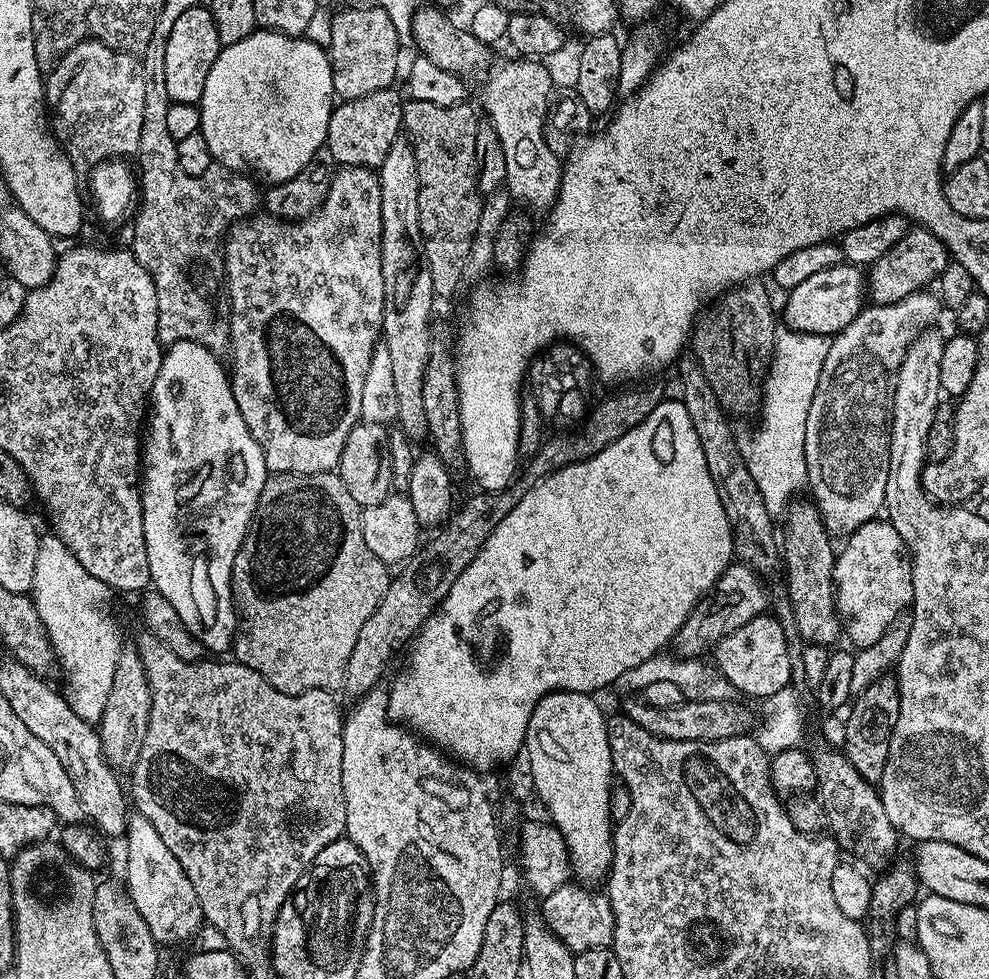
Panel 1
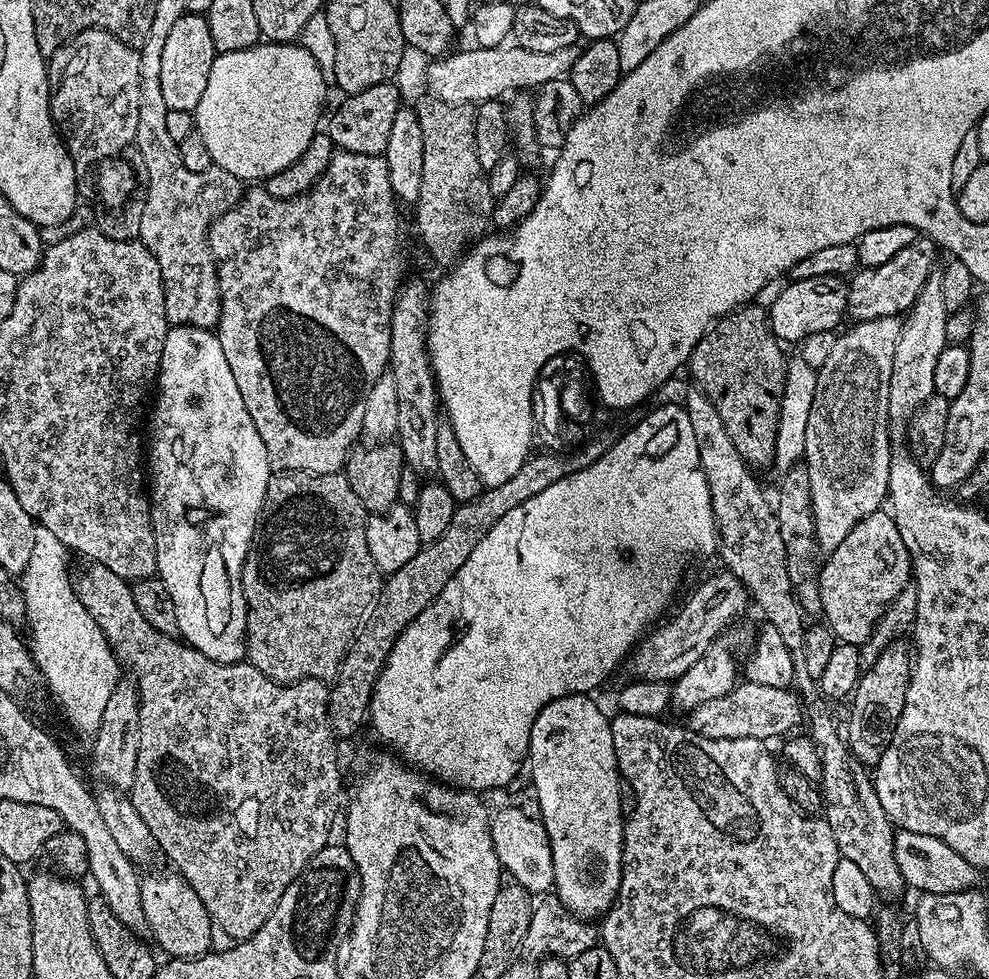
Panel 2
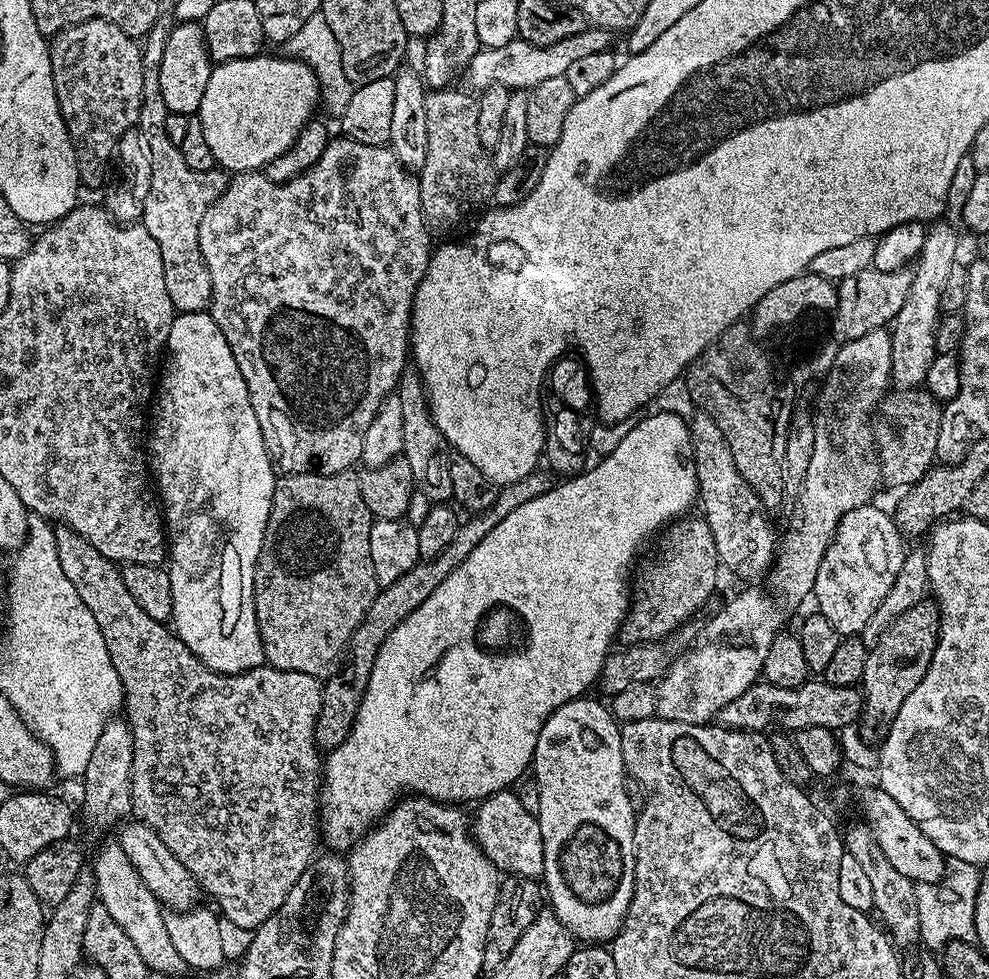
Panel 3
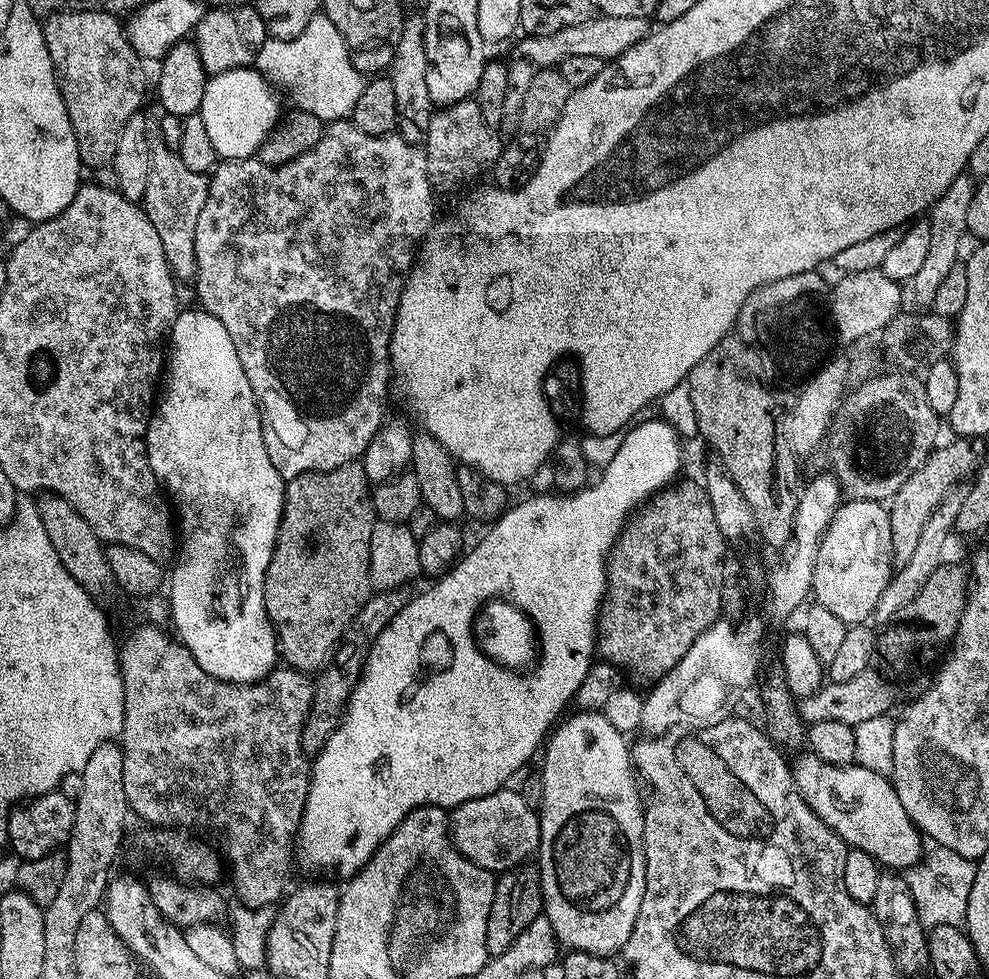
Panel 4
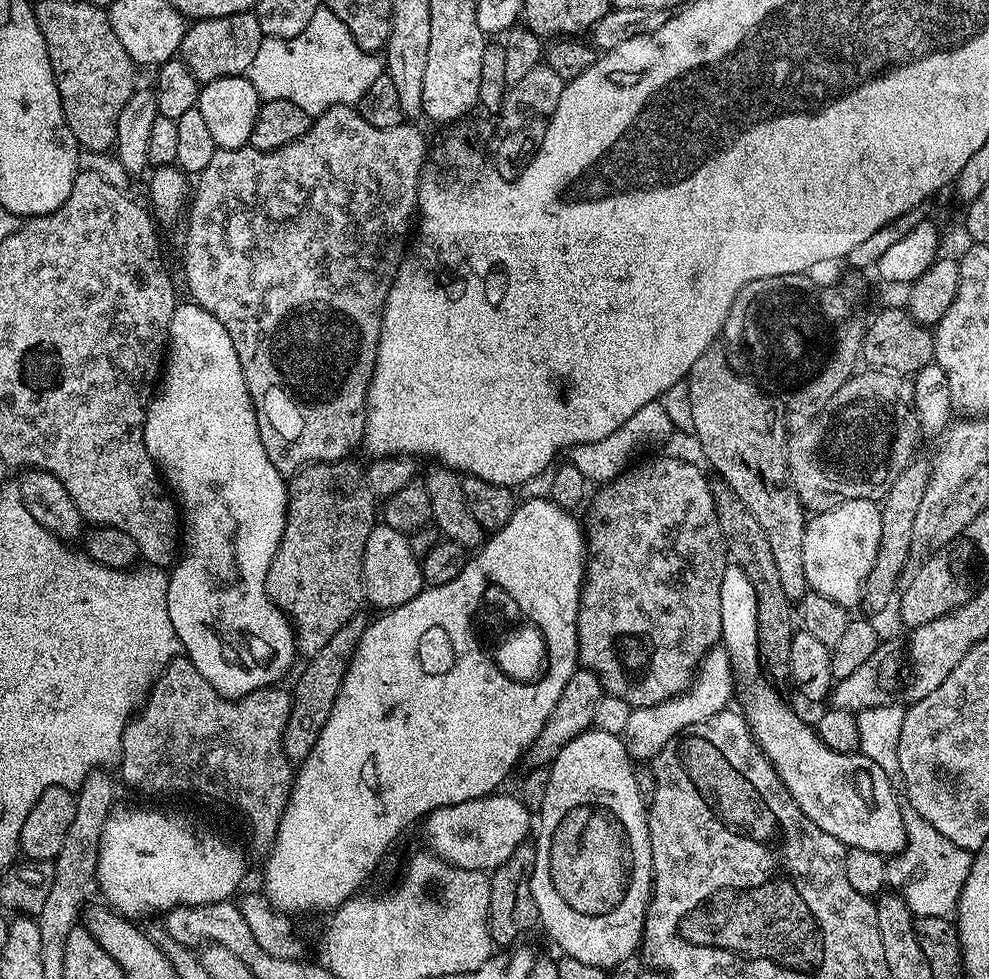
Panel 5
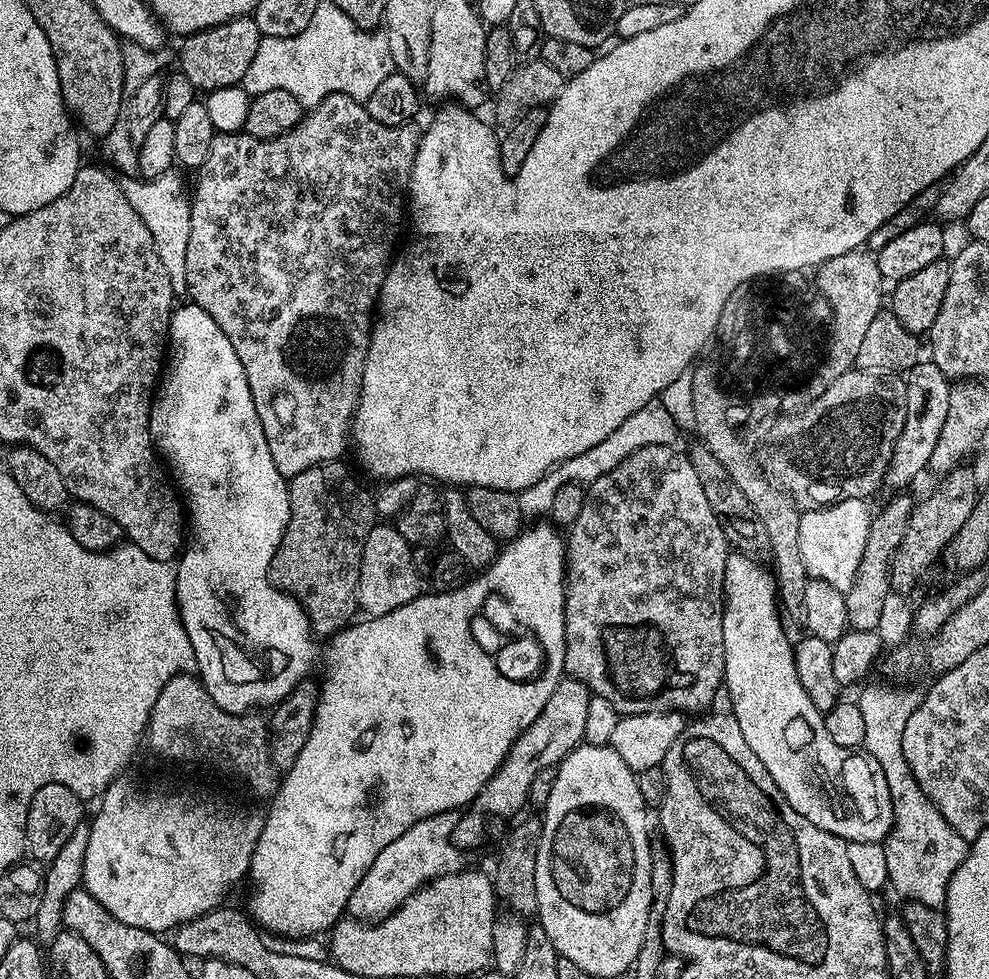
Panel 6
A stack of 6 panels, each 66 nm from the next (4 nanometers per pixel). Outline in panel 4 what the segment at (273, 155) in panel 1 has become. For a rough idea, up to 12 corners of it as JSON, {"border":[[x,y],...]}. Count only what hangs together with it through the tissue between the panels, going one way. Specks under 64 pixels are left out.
{"border":[[255,67],[208,77],[198,114],[221,161],[255,157],[282,116]]}

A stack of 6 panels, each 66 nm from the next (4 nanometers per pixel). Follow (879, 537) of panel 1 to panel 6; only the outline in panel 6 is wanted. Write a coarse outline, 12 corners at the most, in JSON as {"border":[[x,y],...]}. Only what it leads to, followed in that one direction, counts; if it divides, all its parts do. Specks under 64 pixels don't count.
{"border":[[863,500],[801,511],[811,579],[852,585],[870,538]]}

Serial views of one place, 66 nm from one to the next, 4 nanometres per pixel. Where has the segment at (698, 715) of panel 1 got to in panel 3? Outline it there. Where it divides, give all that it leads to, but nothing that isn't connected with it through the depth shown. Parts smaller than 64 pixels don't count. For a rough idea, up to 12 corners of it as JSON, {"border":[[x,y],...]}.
{"border":[[820,678],[796,688],[748,687],[718,720],[725,728],[794,734],[859,721],[861,689]]}

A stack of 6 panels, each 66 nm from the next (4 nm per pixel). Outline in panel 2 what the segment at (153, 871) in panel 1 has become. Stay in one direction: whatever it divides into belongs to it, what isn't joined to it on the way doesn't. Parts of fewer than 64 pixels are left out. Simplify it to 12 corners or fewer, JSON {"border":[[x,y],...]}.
{"border":[[175,871],[145,875],[142,910],[172,958],[211,949],[212,915]]}

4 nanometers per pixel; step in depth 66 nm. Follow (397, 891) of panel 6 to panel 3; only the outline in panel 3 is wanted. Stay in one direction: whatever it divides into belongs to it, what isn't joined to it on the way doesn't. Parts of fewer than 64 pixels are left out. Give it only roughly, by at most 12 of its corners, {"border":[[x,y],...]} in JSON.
{"border":[[515,791],[479,801],[474,839],[509,877],[544,874],[542,830]]}

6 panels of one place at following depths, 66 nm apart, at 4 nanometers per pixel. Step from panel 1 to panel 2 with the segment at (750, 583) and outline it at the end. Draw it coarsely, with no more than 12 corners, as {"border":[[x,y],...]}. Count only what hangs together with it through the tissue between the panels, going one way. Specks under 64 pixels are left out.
{"border":[[733,572],[701,582],[628,653],[633,680],[674,682],[750,597]]}

